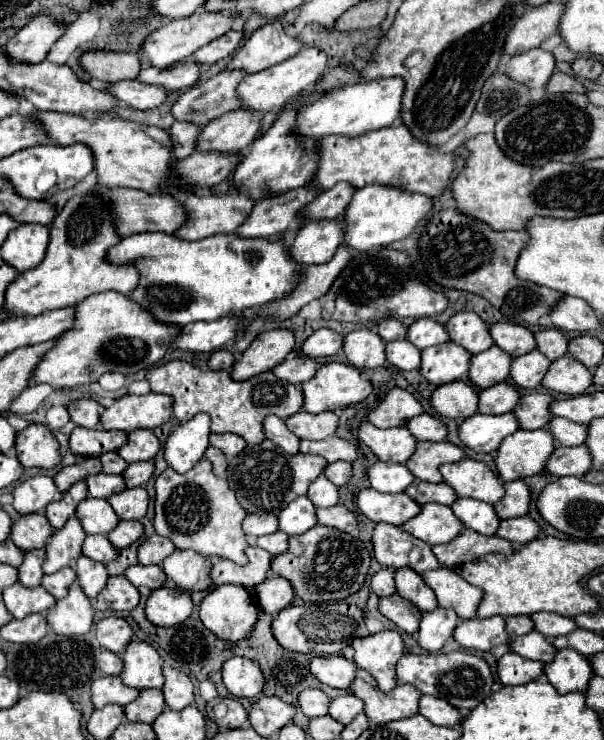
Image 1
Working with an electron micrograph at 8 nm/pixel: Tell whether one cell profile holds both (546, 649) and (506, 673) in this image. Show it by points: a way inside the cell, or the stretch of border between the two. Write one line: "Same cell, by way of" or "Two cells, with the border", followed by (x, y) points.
Two cells, with the border (510, 651), (516, 652), (517, 654), (519, 654), (519, 656), (522, 656), (523, 658), (528, 658), (529, 660), (539, 661), (540, 663), (545, 664)

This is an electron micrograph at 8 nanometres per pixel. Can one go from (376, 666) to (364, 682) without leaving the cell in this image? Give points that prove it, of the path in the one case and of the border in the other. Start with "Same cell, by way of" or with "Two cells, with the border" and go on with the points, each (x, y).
Two cells, with the border (358, 669), (367, 670), (375, 678), (383, 692), (390, 692), (398, 686), (398, 683)

